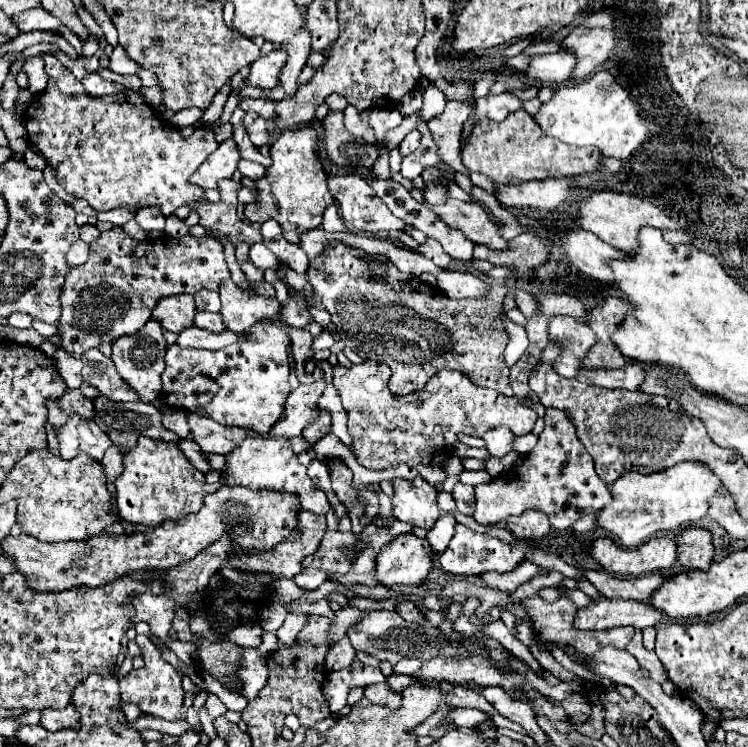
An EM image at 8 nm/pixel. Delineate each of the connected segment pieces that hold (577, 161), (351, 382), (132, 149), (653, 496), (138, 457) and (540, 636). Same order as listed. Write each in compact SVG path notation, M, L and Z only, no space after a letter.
M519 109L505 118L505 121L481 119L473 125L469 137L461 145L461 159L469 171L479 171L493 177L501 185L521 185L531 179L559 177L561 173L595 173L601 169L599 155L575 155L571 145L547 137L535 119L524 109Z
M365 361L351 369L341 365L335 367L335 387L341 395L343 409L347 411L347 427L353 439L351 449L357 463L365 469L383 470L407 465L417 469L423 479L439 489L447 479L447 475L441 475L441 463L453 455L457 433L481 437L497 425L507 425L515 435L525 435L537 421L537 413L519 403L517 397L479 387L459 371L443 369L435 373L421 391L403 397L389 391L389 377L389 367L377 361Z
M47 55L43 61L49 75L49 85L37 99L33 99L31 109L27 109L25 127L31 145L35 145L47 163L55 169L57 179L67 189L67 193L89 201L95 211L109 211L121 205L157 205L165 215L175 213L175 209L183 203L197 203L203 197L203 189L189 183L189 177L219 145L209 129L197 127L193 135L183 137L171 123L161 121L141 95L137 97L133 93L119 93L91 97L81 81L53 55Z
M681 461L673 467L639 473L631 471L623 475L617 483L611 485L613 505L607 505L597 515L597 525L601 527L603 535L617 541L625 549L637 549L651 537L673 531L681 525L693 525L703 519L709 511L711 497L723 495L719 477L701 461Z
M139 437L137 445L125 451L123 473L115 479L117 513L125 521L157 527L165 519L179 519L187 513L195 513L195 509L203 505L203 497L223 485L222 481L207 485L205 475L189 463L187 455L175 443Z
M557 585L557 589L561 591L561 597L553 603L547 603L539 593L523 599L523 611L525 615L531 619L533 623L533 633L535 633L535 639L539 643L545 643L545 645L555 645L555 643L561 643L561 645L571 645L575 647L577 651L585 653L587 657L595 655L601 647L605 645L611 645L615 649L625 649L625 645L631 641L633 637L633 627L631 625L625 625L625 627L615 627L615 629L605 629L605 631L583 631L583 629L577 629L573 625L575 621L575 615L577 615L577 605L567 597L567 587L563 585Z

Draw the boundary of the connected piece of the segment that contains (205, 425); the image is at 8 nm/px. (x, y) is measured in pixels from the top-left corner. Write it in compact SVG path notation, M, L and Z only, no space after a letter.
M187 411L185 413L187 423L191 427L193 433L193 441L205 451L205 453L219 453L219 455L227 455L233 451L235 445L239 445L243 439L247 437L257 437L255 431L249 429L241 429L241 427L229 427L229 425L221 425L209 417L197 415Z

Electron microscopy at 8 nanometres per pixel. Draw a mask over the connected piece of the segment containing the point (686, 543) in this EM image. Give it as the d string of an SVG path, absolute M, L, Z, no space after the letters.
M687 527L679 539L679 563L687 569L709 569L713 557L713 541L707 529Z

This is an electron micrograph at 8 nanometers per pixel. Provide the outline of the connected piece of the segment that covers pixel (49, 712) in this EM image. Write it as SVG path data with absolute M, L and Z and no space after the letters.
M69 703L65 709L45 709L41 715L41 725L49 731L81 729L81 713L75 703Z

